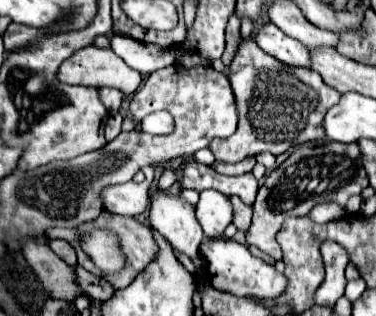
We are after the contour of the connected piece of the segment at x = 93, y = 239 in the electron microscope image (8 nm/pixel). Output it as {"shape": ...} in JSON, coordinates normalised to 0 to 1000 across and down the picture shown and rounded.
{"shape":[[[253,728],[215,759],[221,791],[274,861],[311,861],[327,848],[327,804],[311,772],[311,747],[279,728]]]}

